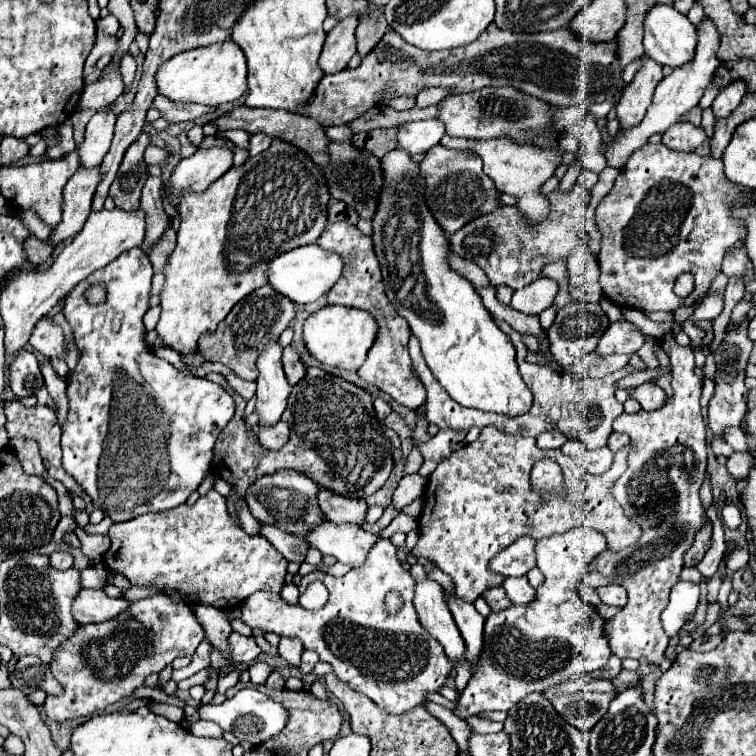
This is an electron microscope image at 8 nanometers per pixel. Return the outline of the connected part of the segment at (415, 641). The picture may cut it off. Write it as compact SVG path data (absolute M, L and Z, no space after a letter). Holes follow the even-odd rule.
M379 540L373 546L367 562L357 570L349 570L341 578L335 578L335 576L329 576L323 572L309 572L301 580L303 590L307 590L307 586L313 580L321 580L329 590L329 600L321 610L311 612L299 604L289 606L285 600L281 600L279 594L255 592L251 598L247 598L243 602L243 606L241 606L243 618L241 620L251 628L261 628L265 632L275 632L279 636L299 638L305 648L315 650L321 660L329 662L333 666L335 674L345 684L349 684L357 692L367 694L381 710L391 712L391 714L405 714L407 710L423 704L425 696L429 692L435 692L435 690L439 690L439 686L445 684L445 680L453 668L453 662L447 658L443 646L419 626L419 620L415 618L415 610L411 606L413 594L415 594L415 580L401 566L401 562L397 558L397 548L389 540ZM389 590L397 590L403 596L403 608L399 610L399 614L387 614L383 610L385 608L385 594Z

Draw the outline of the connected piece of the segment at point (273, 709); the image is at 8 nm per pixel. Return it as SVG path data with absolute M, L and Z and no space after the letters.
M243 688L233 698L225 700L219 706L207 704L207 706L199 706L197 710L203 720L217 722L225 732L233 732L239 740L247 740L253 746L259 746L259 744L271 740L273 736L277 736L287 726L287 718L289 718L289 712L283 704L267 698L263 692L259 692L255 688Z

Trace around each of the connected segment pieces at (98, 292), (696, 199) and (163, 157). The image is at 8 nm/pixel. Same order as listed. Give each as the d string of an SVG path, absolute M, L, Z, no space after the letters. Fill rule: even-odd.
M93 284L91 290L85 292L85 296L87 296L87 300L89 300L91 304L93 304L93 302L95 302L95 304L103 304L103 302L107 300L107 298L105 298L105 296L107 296L107 294L105 294L105 286L103 286L103 284L101 284L101 286L99 286L99 284L97 284L97 286Z
M645 144L639 148L619 172L611 192L599 202L595 214L597 226L603 232L603 246L599 254L599 282L603 294L617 306L637 308L641 312L673 312L679 306L693 306L707 294L713 278L721 272L727 246L739 244L747 236L745 224L731 216L729 194L731 198L737 198L739 204L739 194L743 194L743 188L727 180L723 160L675 152L665 144ZM681 272L691 272L695 276L695 290L685 300L677 298L673 292L673 284Z
M147 146L145 154L143 154L143 160L149 164L149 166L165 166L167 160L171 156L171 150L167 146L159 148L159 146Z

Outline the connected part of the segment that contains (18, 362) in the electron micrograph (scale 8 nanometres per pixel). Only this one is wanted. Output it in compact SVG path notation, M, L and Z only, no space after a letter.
M19 350L15 360L9 366L9 388L17 398L33 396L43 386L43 376L39 370L39 362L33 352Z

